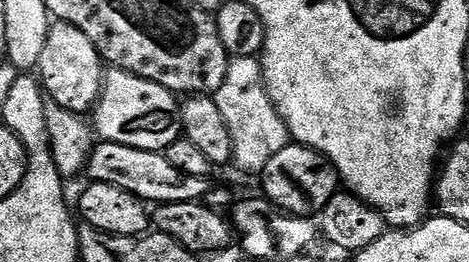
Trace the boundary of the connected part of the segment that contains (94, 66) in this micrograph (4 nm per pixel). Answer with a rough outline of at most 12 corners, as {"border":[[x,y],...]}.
{"border":[[56,21],[37,77],[46,97],[83,116],[105,63],[81,28]]}

